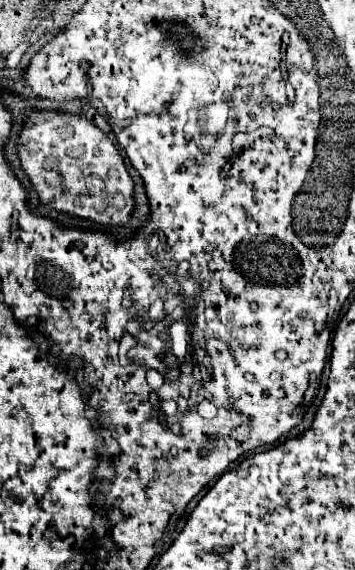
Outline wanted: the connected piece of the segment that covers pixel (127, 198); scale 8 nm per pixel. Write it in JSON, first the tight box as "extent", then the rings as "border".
{"extent":[17,111,133,227],"border":[[[31,111],[27,113],[25,127],[19,131],[17,153],[23,169],[27,171],[33,187],[39,193],[41,203],[45,203],[47,207],[77,217],[93,219],[95,223],[101,223],[105,227],[121,227],[129,221],[129,215],[133,211],[133,181],[111,139],[89,119],[67,113]]]}

